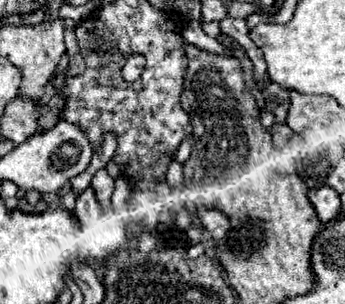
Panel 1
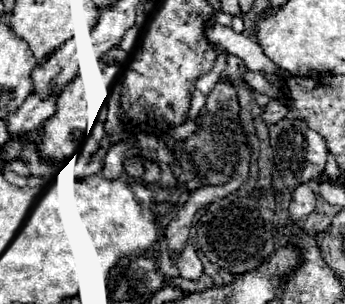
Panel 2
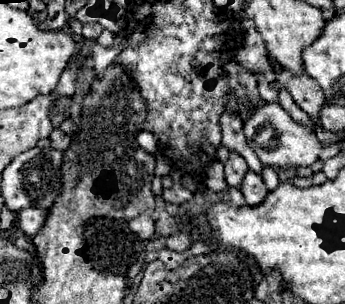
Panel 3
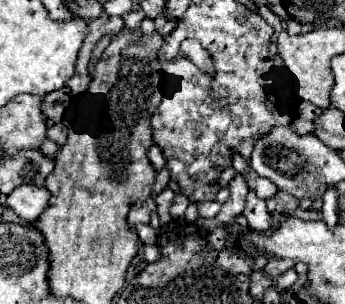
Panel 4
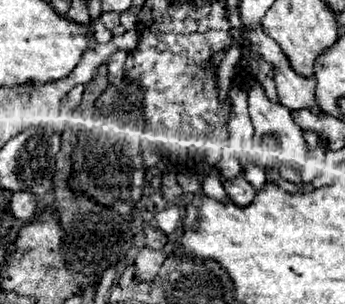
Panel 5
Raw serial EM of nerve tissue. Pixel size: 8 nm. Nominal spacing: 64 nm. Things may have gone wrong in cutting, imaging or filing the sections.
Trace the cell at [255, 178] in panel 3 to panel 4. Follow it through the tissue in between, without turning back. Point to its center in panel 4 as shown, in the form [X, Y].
[255, 211]

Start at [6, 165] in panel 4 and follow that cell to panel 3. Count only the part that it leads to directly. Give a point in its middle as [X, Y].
[33, 179]

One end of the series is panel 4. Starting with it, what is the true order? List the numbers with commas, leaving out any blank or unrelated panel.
4, 1, 3, 5, 2

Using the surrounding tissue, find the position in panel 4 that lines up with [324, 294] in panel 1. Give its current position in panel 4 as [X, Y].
[26, 296]

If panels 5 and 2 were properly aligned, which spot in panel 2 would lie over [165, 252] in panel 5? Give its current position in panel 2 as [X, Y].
[162, 241]

